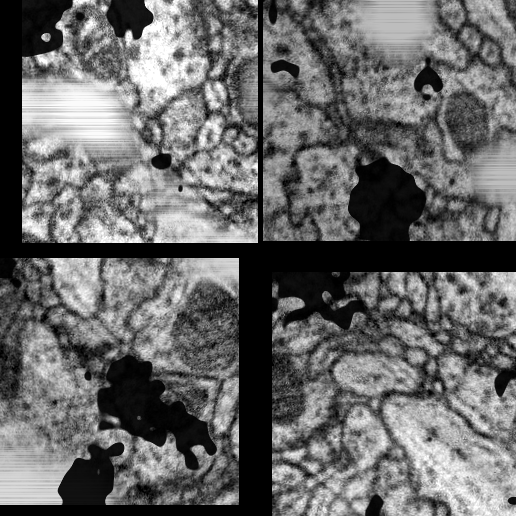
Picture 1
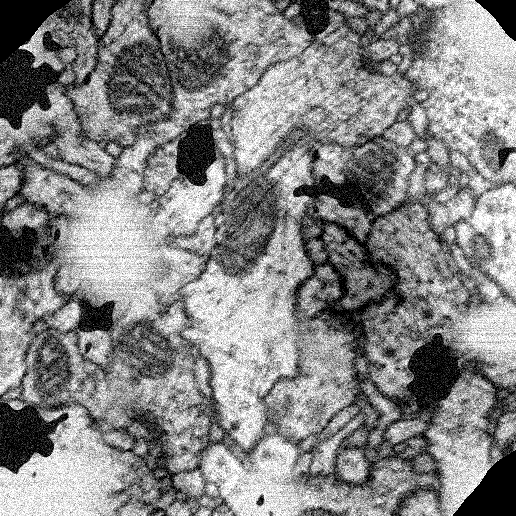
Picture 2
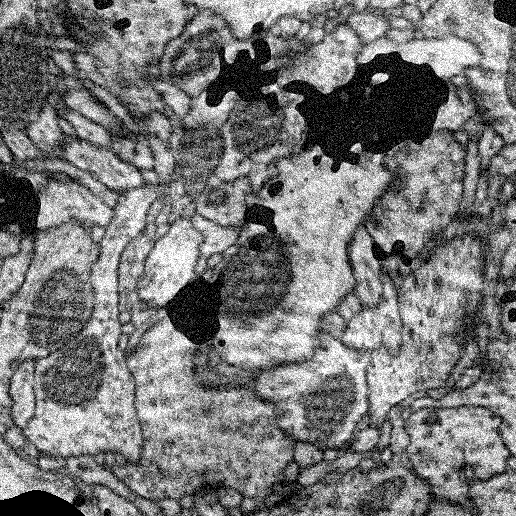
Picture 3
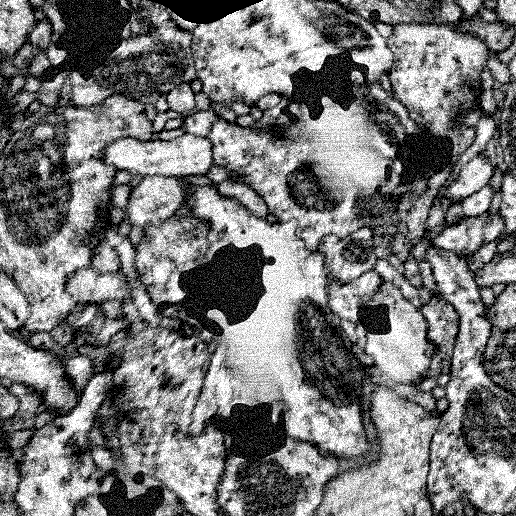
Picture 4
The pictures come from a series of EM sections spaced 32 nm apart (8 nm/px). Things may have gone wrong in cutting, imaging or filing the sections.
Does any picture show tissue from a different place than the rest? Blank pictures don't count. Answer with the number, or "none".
none

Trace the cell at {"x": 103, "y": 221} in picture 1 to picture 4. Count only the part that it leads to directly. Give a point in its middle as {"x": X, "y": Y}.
{"x": 397, "y": 342}

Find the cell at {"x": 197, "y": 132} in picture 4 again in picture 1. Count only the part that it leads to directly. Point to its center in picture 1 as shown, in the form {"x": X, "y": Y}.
{"x": 412, "y": 334}

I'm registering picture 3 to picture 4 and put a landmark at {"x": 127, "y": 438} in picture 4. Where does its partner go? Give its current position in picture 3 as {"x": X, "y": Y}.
{"x": 447, "y": 359}

